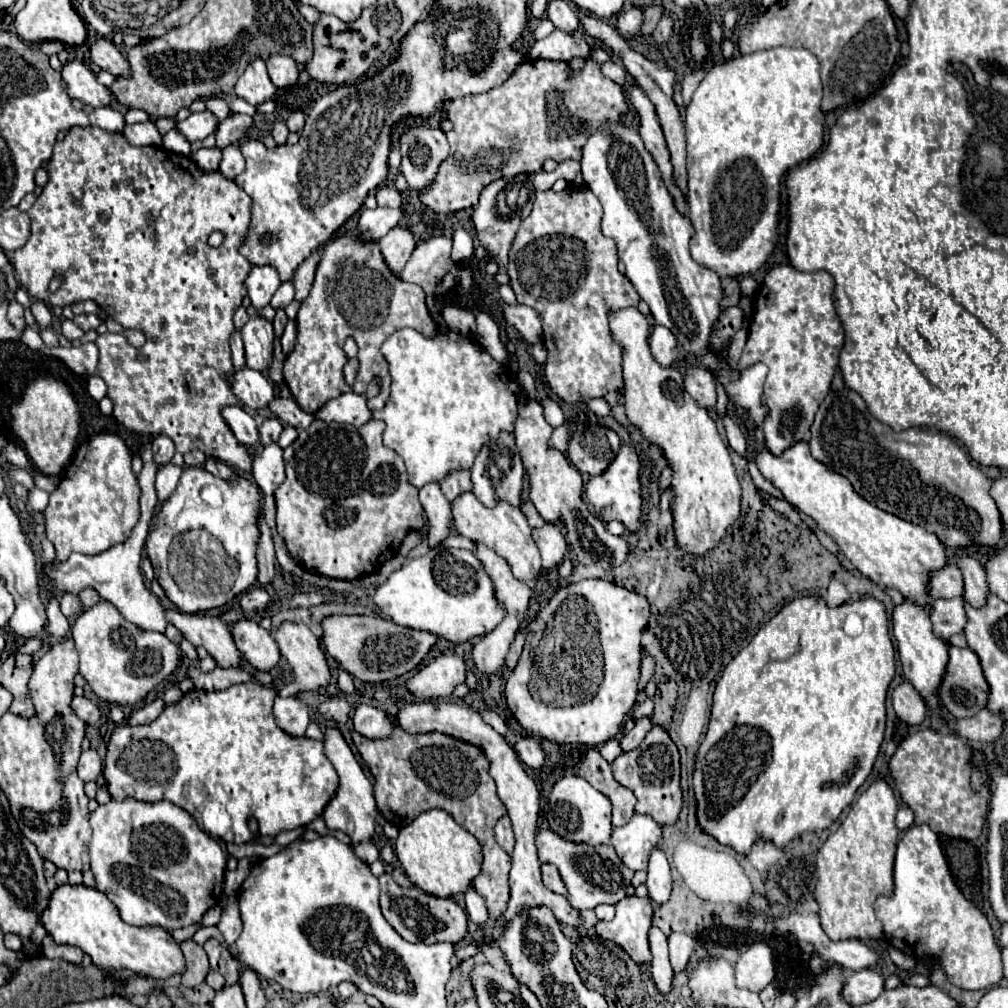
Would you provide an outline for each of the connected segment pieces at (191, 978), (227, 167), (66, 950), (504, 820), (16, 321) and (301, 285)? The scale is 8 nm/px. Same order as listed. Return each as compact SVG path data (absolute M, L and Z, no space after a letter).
M194 940L182 942L182 952L186 956L186 972L182 974L184 986L198 986L204 982L206 974L210 972L208 956L202 946L198 946Z
M226 146L222 150L222 160L218 170L222 172L222 176L226 176L228 180L234 180L242 170L244 170L244 158L240 154L238 146Z
M66 944L66 946L56 946L56 952L52 956L62 958L62 960L72 962L72 964L80 964L82 958L84 958L84 952L80 948L76 948L76 946L68 946Z
M502 816L496 826L494 826L494 838L496 842L508 852L512 854L512 848L514 848L514 832L512 832L512 826L510 826L510 818L508 816Z
M16 300L10 302L8 320L10 320L10 324L12 324L14 328L18 328L18 330L24 330L24 328L26 328L26 322L24 322L24 308L22 308Z
M312 252L312 254L296 268L296 272L294 272L292 284L294 284L294 298L296 298L298 302L302 302L302 300L308 296L310 288L312 288L318 260L320 260L320 252Z

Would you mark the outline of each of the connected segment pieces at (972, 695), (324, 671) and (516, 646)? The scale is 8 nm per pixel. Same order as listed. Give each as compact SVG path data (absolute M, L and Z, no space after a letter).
M956 646L948 648L948 656L950 658L946 664L946 674L942 678L942 684L938 686L940 706L954 718L970 718L986 706L988 698L988 684L982 674L980 660L970 648L956 648Z
M284 622L276 634L274 634L274 640L276 644L280 646L280 652L282 656L286 656L288 664L292 666L294 670L294 682L292 686L284 686L282 688L282 696L292 696L292 694L298 694L298 692L304 692L304 690L318 690L318 688L324 688L330 684L330 664L326 660L326 654L320 646L320 640L310 632L310 628L306 624L292 624L292 622Z
M526 628L520 629L515 636L514 643L512 644L509 653L506 658L506 666L513 671L517 665L518 659L523 650L525 643Z

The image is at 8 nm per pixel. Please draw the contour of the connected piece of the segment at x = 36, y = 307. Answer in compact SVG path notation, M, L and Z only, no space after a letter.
M34 300L34 304L32 304L30 310L32 310L32 314L34 314L34 318L36 318L36 322L38 322L40 328L46 328L46 326L50 324L50 320L52 320L52 310L50 310L50 306L48 306L46 302Z

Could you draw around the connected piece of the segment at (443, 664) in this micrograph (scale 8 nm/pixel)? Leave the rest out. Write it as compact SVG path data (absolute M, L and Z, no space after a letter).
M444 654L424 668L418 670L416 676L408 680L408 690L420 700L436 700L450 696L452 690L466 680L466 660L458 654Z

